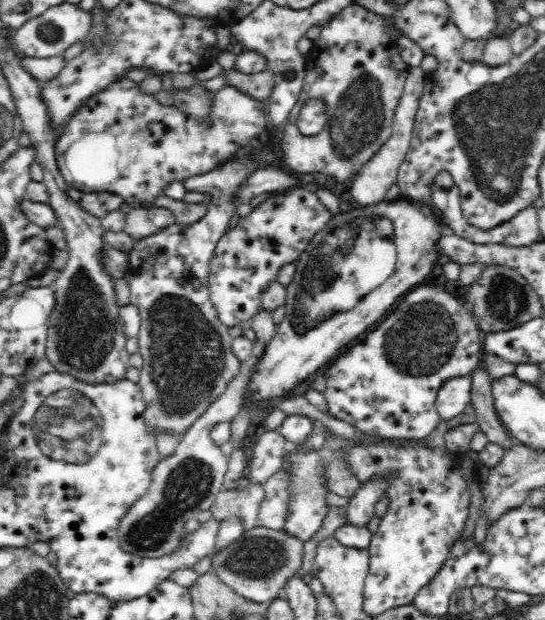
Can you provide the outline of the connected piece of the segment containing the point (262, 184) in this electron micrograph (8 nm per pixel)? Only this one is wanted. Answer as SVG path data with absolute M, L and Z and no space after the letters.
M276 167L256 170L255 174L248 177L248 183L244 183L238 189L236 204L248 203L250 199L262 193L273 193L275 195L290 191L290 188L295 188L297 183L292 175Z

